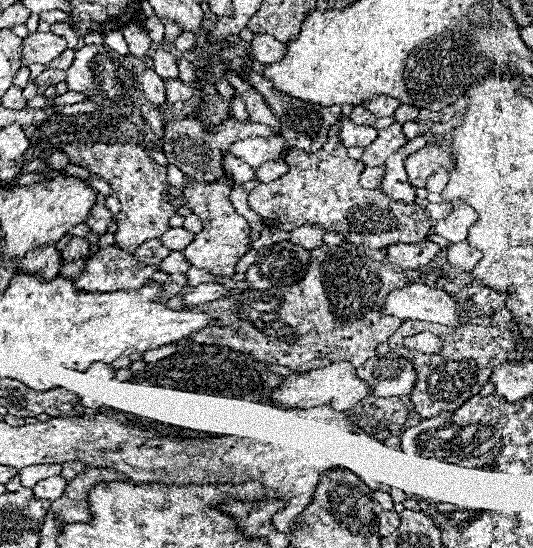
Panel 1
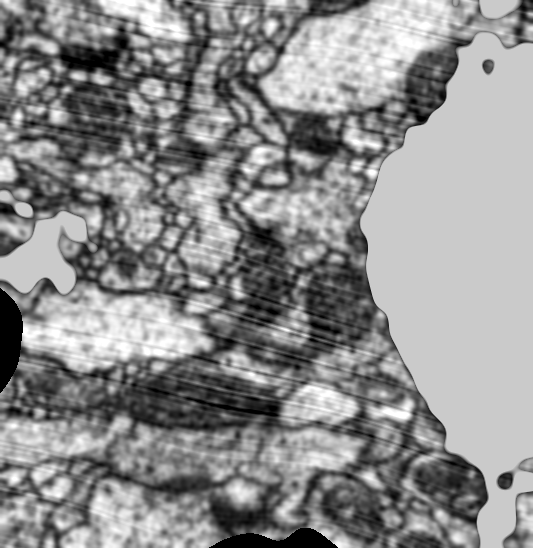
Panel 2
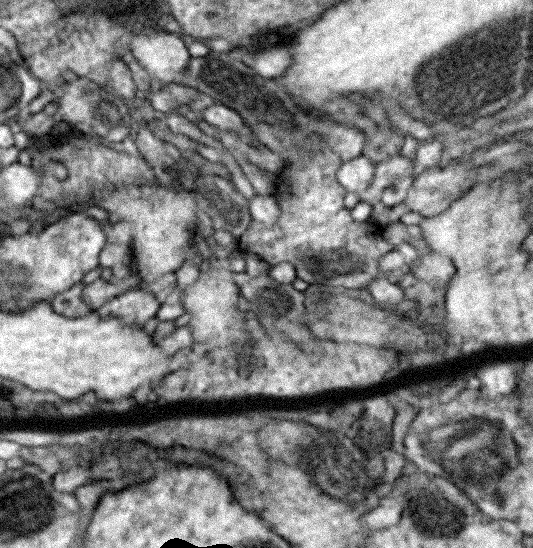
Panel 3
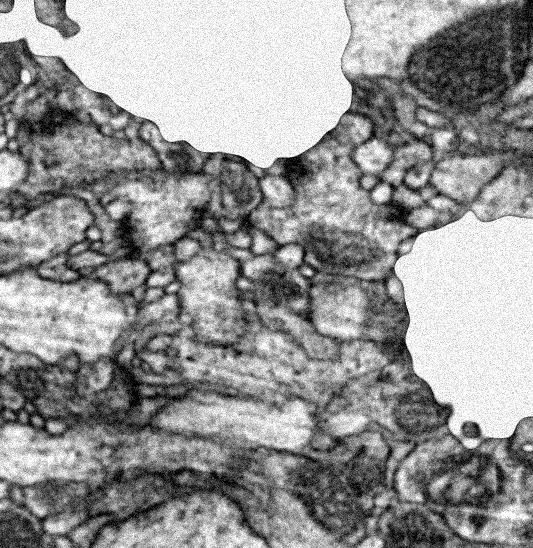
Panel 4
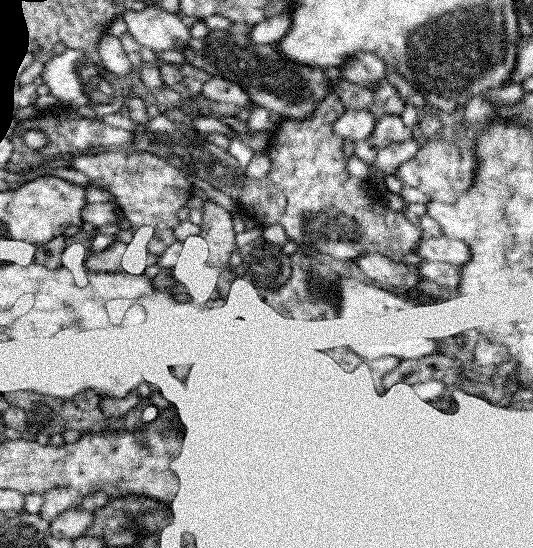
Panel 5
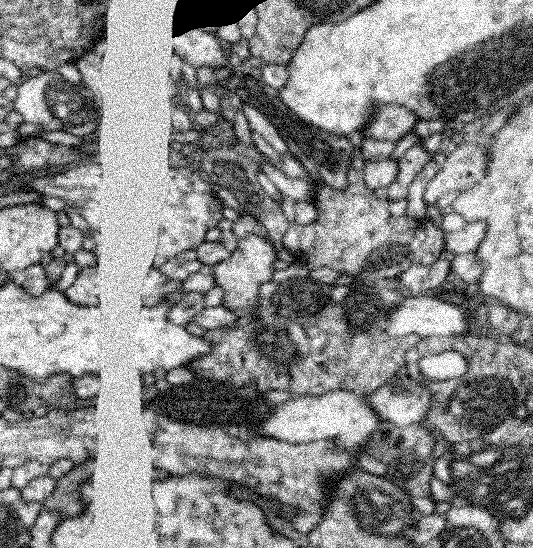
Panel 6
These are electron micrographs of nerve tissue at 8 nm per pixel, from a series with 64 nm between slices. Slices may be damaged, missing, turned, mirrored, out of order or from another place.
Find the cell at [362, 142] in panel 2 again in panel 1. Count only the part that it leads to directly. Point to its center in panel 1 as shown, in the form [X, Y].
[353, 135]

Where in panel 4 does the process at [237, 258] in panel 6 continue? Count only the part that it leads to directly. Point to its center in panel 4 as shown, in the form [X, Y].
[207, 293]

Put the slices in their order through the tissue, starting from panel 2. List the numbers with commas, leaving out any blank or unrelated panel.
2, 1, 6, 5, 3, 4

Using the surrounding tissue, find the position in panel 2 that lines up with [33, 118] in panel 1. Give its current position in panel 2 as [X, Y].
[23, 150]

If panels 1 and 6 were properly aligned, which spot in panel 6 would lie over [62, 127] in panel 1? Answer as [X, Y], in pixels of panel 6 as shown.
[15, 159]

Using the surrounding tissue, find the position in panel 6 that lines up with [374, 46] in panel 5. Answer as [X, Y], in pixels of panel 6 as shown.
[378, 94]

